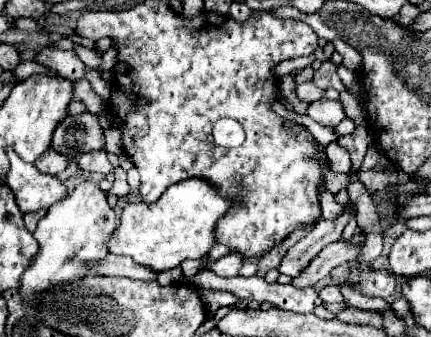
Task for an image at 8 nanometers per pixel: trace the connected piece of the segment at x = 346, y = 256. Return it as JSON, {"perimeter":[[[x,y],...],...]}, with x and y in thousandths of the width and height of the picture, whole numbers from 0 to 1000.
{"perimeter":[[[798,715],[766,721],[761,733],[752,733],[752,739],[715,780],[715,792],[710,792],[691,822],[677,828],[677,846],[691,852],[691,858],[733,846],[733,840],[747,834],[775,792],[831,769],[831,763],[835,763],[835,739],[840,739],[840,733],[812,733],[812,721],[798,721]]]}

